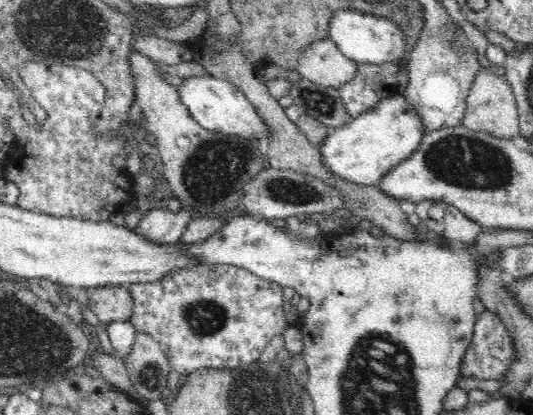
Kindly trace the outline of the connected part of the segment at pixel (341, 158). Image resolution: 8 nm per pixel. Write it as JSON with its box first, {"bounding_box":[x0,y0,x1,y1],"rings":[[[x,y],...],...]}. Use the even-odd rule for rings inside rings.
{"bounding_box":[317,93,427,186],"rings":[[[396,93],[379,101],[372,110],[353,118],[348,125],[329,128],[325,141],[317,148],[324,166],[333,175],[357,185],[377,186],[391,168],[406,160],[419,147],[425,133],[427,130],[414,107],[406,100],[406,95]]]}

